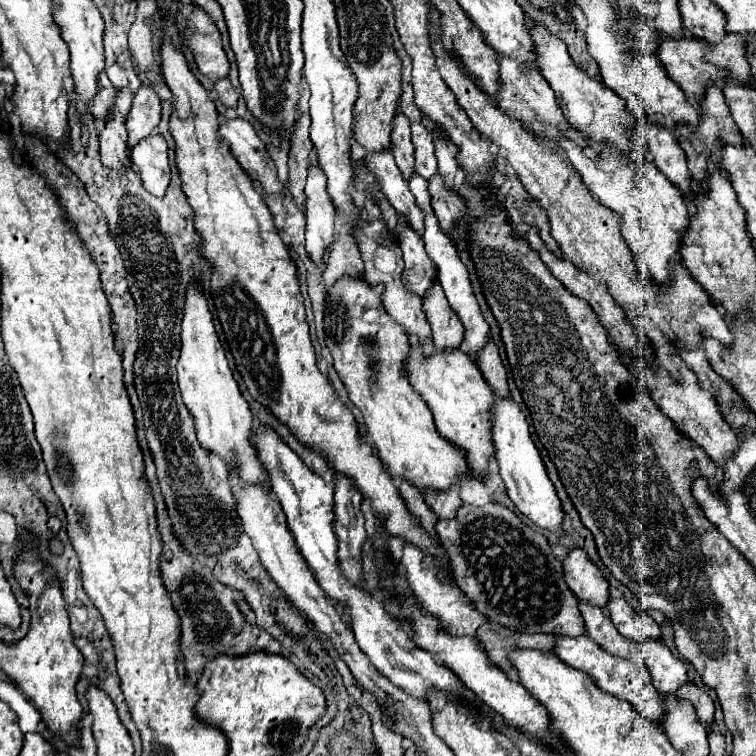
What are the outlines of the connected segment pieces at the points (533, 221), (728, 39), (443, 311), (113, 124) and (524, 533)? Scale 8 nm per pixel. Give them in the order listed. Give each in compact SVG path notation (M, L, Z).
M509 172L505 176L505 182L501 184L499 192L503 196L505 210L511 218L511 222L513 224L527 222L531 226L537 226L541 230L541 238L545 240L547 248L553 250L555 254L561 254L561 250L557 248L557 242L549 234L549 220L547 220L545 212L541 212L541 208L537 208L537 204L533 204L533 200L529 200L529 192L525 192L525 188L521 188L519 176Z
M725 32L725 40L721 44L705 44L697 40L697 36L681 36L681 40L673 40L673 36L659 36L659 60L669 72L671 80L675 80L687 94L691 102L699 102L705 92L705 84L709 80L721 80L721 74L727 70L733 78L747 82L751 80L749 62L745 58L745 44L741 44L741 36L729 36Z
M437 282L429 288L427 296L423 298L423 308L425 316L429 318L435 348L459 348L465 328L455 316L455 312L449 308L445 292L441 292L441 286Z
M119 90L117 102L111 108L111 120L105 124L105 130L99 136L101 148L99 148L99 156L101 156L101 164L105 164L105 168L113 168L113 170L125 170L131 166L131 158L129 158L129 146L127 146L127 128L125 128L125 114L131 108L131 92L129 90Z
M489 502L481 508L461 506L453 520L439 520L435 530L445 548L455 582L475 602L477 610L487 616L487 620L499 622L519 632L547 632L565 636L585 634L583 618L577 608L577 598L565 584L563 566L551 552L547 538L539 534L533 526L525 524L507 506L497 502Z

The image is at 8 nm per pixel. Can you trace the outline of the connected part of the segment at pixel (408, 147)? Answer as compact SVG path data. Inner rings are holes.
M403 112L395 114L391 148L393 148L395 162L397 162L403 178L407 180L413 174L413 142L411 142L411 122Z

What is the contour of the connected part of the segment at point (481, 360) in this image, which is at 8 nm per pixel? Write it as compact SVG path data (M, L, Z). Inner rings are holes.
M489 338L485 348L481 348L481 352L477 352L477 360L475 362L481 368L483 378L493 388L493 392L499 394L499 396L509 396L505 368L503 368L503 362L501 362L501 356L499 356L499 348L493 342L493 338Z

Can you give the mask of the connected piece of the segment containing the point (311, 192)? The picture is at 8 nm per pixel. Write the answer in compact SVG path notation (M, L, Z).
M311 154L311 168L309 178L305 186L307 202L305 202L305 216L307 216L307 254L311 262L317 266L323 266L323 258L327 252L327 246L333 242L333 224L335 224L335 208L329 200L329 194L325 192L325 176L317 166L315 154Z

